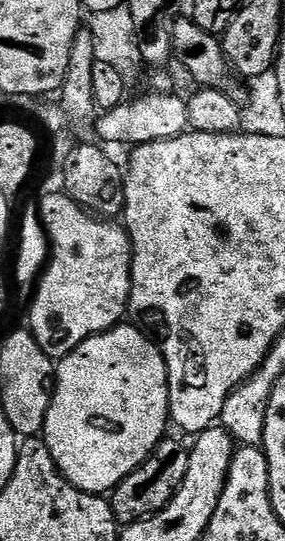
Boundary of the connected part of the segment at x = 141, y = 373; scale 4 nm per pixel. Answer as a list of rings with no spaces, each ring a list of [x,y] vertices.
[[[115,326],[106,332],[100,332],[96,336],[90,336],[78,348],[73,348],[67,356],[61,357],[56,368],[56,383],[53,387],[53,396],[50,402],[50,409],[47,410],[47,418],[44,429],[44,439],[52,458],[56,462],[58,469],[62,471],[63,478],[72,486],[76,486],[85,492],[95,494],[109,494],[113,492],[132,470],[136,470],[156,450],[158,443],[167,435],[166,424],[171,423],[170,419],[170,391],[168,390],[168,374],[166,373],[166,363],[162,357],[161,347],[147,333],[137,326],[122,328]]]

